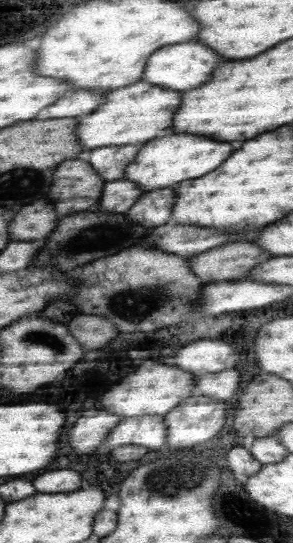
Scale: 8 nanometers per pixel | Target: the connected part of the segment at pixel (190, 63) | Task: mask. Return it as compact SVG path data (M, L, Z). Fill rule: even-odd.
M184 42L184 44L178 44L178 46L163 46L150 56L145 72L145 76L148 76L148 78L144 78L144 80L154 84L154 86L160 86L160 88L184 92L184 90L202 86L210 78L218 60L220 60L220 56L200 42Z

